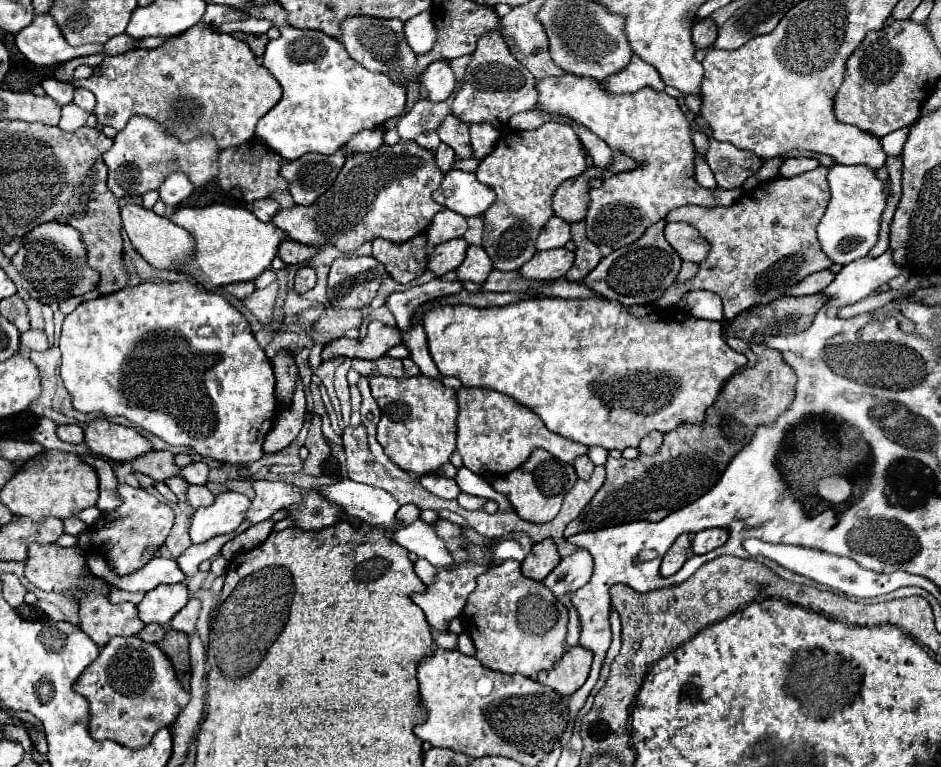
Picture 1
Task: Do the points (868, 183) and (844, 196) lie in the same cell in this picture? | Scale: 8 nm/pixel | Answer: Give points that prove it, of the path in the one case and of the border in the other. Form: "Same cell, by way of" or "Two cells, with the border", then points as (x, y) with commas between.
Same cell, by way of (865, 205)

